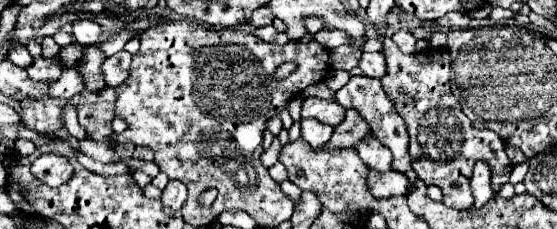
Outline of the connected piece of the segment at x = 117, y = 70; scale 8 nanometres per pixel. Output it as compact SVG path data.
M117 52L115 56L107 58L103 62L103 76L109 86L119 86L127 78L127 68L131 64L131 54L129 52Z

